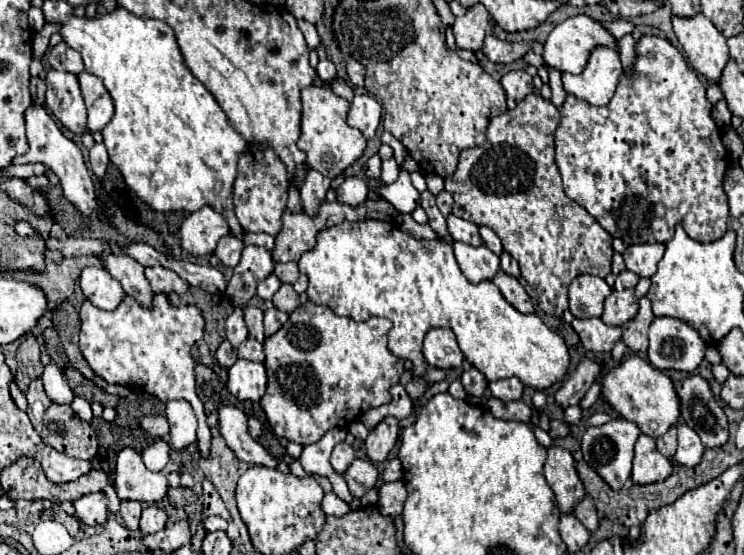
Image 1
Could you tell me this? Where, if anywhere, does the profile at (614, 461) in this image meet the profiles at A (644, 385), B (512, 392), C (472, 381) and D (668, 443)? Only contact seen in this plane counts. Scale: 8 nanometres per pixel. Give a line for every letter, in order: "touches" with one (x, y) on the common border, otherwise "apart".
A: touches (632, 422)
B: apart
C: apart
D: apart

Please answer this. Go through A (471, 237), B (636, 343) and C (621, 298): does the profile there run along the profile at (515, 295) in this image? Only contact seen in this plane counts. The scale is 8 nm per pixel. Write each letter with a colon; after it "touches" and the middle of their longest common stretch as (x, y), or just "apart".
A: apart
B: apart
C: apart

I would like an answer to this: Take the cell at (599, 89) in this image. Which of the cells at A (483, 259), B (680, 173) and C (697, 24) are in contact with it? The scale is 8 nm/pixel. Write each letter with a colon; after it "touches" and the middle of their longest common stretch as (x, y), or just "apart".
A: apart
B: touches (596, 105)
C: apart

